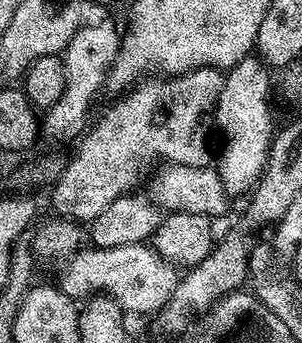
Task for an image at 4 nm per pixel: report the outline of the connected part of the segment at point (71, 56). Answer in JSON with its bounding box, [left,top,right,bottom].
[41,19,120,143]

